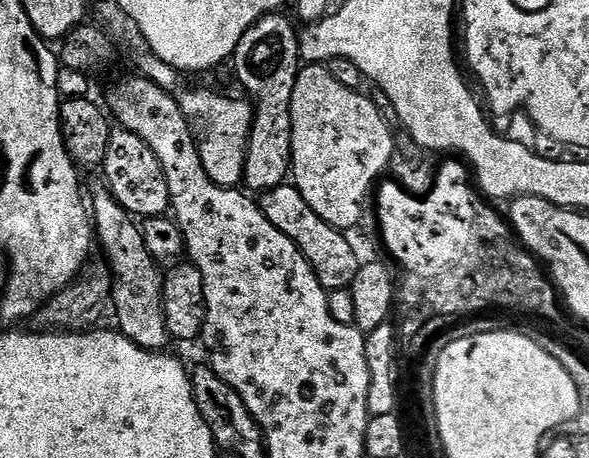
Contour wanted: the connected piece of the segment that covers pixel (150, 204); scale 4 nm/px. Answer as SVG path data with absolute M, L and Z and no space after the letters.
M119 127L111 131L102 171L106 178L105 185L130 215L147 220L159 219L169 213L171 195L163 167L148 144L136 134Z

